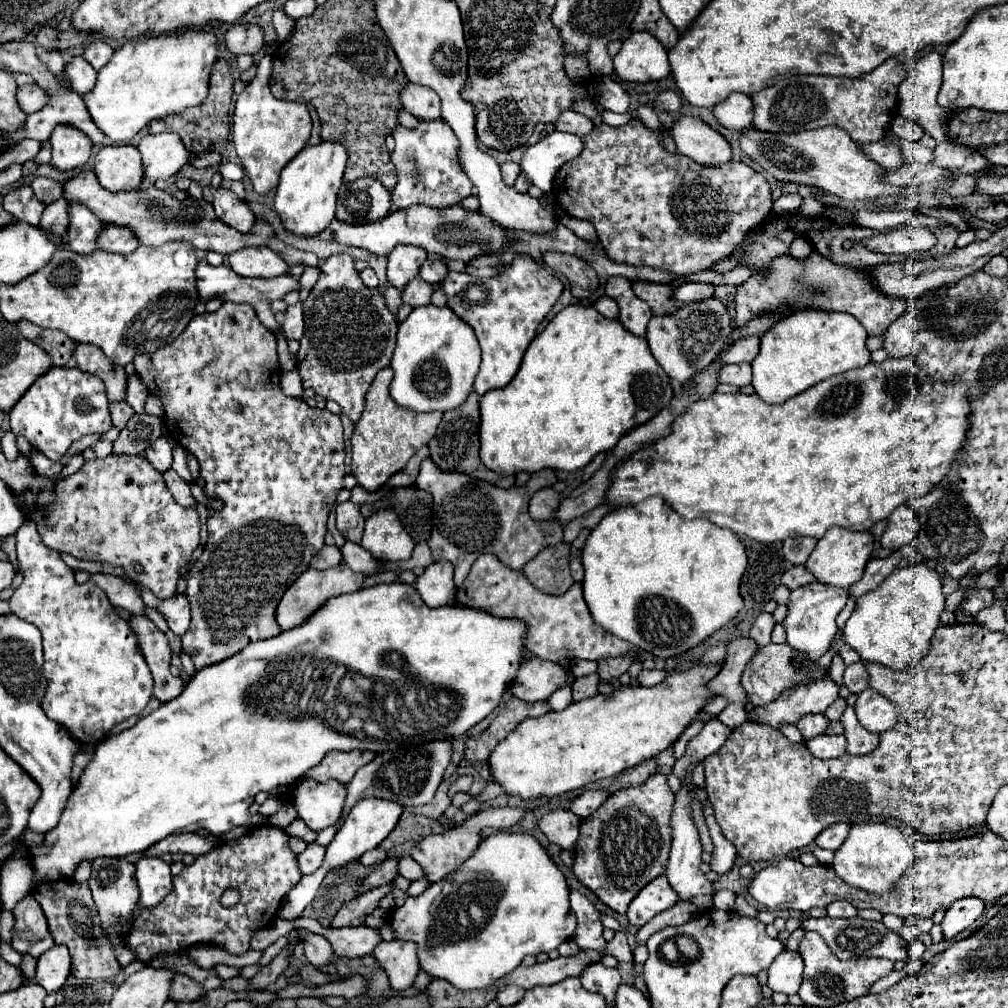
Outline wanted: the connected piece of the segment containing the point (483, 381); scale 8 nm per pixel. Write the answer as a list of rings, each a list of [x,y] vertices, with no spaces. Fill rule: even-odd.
[[[527,256],[515,258],[515,262],[495,278],[479,280],[471,274],[449,272],[447,280],[441,284],[449,298],[447,306],[461,320],[473,326],[479,338],[483,350],[481,368],[475,378],[475,392],[479,396],[491,388],[503,388],[513,380],[527,346],[537,336],[539,324],[551,312],[563,292],[561,280]]]

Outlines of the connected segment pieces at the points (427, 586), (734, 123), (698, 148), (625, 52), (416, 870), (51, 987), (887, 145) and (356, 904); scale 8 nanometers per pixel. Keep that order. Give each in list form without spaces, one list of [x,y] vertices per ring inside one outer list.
[[[433,562],[415,582],[417,592],[429,608],[455,604],[453,566],[449,562]]]
[[[735,92],[735,94],[727,96],[727,100],[723,100],[723,102],[717,104],[713,108],[713,114],[715,114],[717,122],[721,126],[725,126],[727,130],[743,132],[743,130],[751,128],[753,104],[751,104],[751,98],[747,94]]]
[[[681,116],[673,122],[671,136],[677,144],[679,154],[699,164],[721,166],[733,158],[729,142],[699,118]]]
[[[633,32],[613,58],[613,68],[625,84],[655,82],[671,72],[665,46],[649,32]]]
[[[401,856],[399,858],[399,874],[407,880],[419,880],[423,878],[423,868],[411,858],[411,856]]]
[[[53,946],[37,958],[37,984],[41,984],[47,992],[57,992],[57,988],[61,988],[69,976],[69,964],[71,958],[67,948]]]
[[[881,140],[869,146],[861,146],[865,154],[869,154],[877,164],[885,166],[887,170],[894,170],[905,164],[905,156],[899,148],[899,144],[895,144],[893,140]]]
[[[387,884],[387,886],[381,886],[381,888],[373,888],[371,892],[365,892],[349,902],[345,902],[337,916],[333,918],[331,922],[331,928],[343,928],[343,926],[361,926],[365,924],[365,918],[377,908],[377,902],[389,894],[393,888],[393,884]]]

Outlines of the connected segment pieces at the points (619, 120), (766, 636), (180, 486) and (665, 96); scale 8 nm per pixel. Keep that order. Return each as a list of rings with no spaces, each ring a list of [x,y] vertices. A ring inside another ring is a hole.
[[[603,112],[601,114],[601,120],[607,122],[607,124],[627,124],[633,116],[627,112],[627,114],[615,114],[615,112]]]
[[[763,612],[763,614],[759,614],[759,616],[755,618],[755,622],[753,622],[753,626],[751,626],[749,636],[751,636],[753,640],[757,640],[757,642],[759,642],[759,646],[765,646],[765,644],[769,644],[769,642],[771,642],[773,626],[775,626],[775,622],[773,622],[771,614]]]
[[[167,470],[163,476],[165,476],[167,488],[171,490],[173,498],[175,498],[183,508],[195,508],[195,506],[197,506],[195,498],[191,496],[191,488],[189,488],[189,484],[187,484],[183,478],[179,478],[173,470]]]
[[[665,90],[665,92],[659,92],[657,98],[655,98],[655,106],[665,110],[665,112],[677,112],[681,108],[681,98],[671,92],[671,90]]]

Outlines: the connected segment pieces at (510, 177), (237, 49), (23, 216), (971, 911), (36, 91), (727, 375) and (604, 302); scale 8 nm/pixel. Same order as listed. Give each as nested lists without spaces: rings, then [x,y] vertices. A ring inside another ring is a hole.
[[[503,162],[503,164],[501,164],[501,174],[503,174],[505,184],[513,186],[513,182],[515,182],[517,176],[519,176],[519,164],[515,164],[515,162]]]
[[[235,24],[233,28],[229,28],[225,32],[223,42],[225,42],[225,48],[233,56],[239,56],[239,54],[255,56],[265,46],[263,30],[259,26],[253,26],[253,24]]]
[[[23,184],[23,186],[17,186],[13,190],[9,190],[5,196],[3,196],[3,206],[9,214],[13,214],[19,222],[27,222],[31,226],[37,226],[39,220],[41,220],[41,214],[45,210],[45,204],[39,202],[33,194],[33,190]]]
[[[963,898],[963,900],[957,900],[955,904],[951,904],[951,908],[947,908],[945,918],[941,922],[943,938],[951,940],[959,932],[967,930],[983,914],[983,910],[985,910],[985,904],[975,898]]]
[[[27,84],[17,88],[17,104],[25,114],[33,114],[47,102],[47,92],[41,92],[37,84]]]
[[[727,364],[727,366],[723,366],[719,380],[723,384],[747,386],[747,384],[751,384],[751,364]]]
[[[601,296],[601,298],[597,300],[595,308],[597,308],[597,312],[603,314],[605,318],[617,318],[617,316],[619,316],[619,306],[617,306],[617,302],[611,300],[609,296]]]

